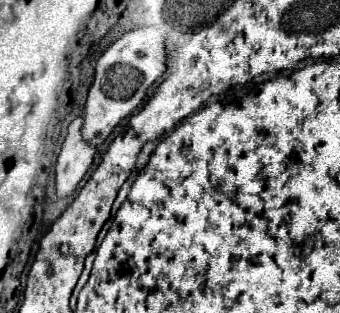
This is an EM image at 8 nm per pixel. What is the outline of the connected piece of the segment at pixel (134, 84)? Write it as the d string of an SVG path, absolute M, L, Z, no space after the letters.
M136 28L126 32L108 50L98 58L94 68L94 80L88 88L88 98L82 110L82 136L86 144L100 146L114 126L130 116L138 104L144 100L146 90L154 84L166 70L166 52L164 52L164 34L154 28Z

